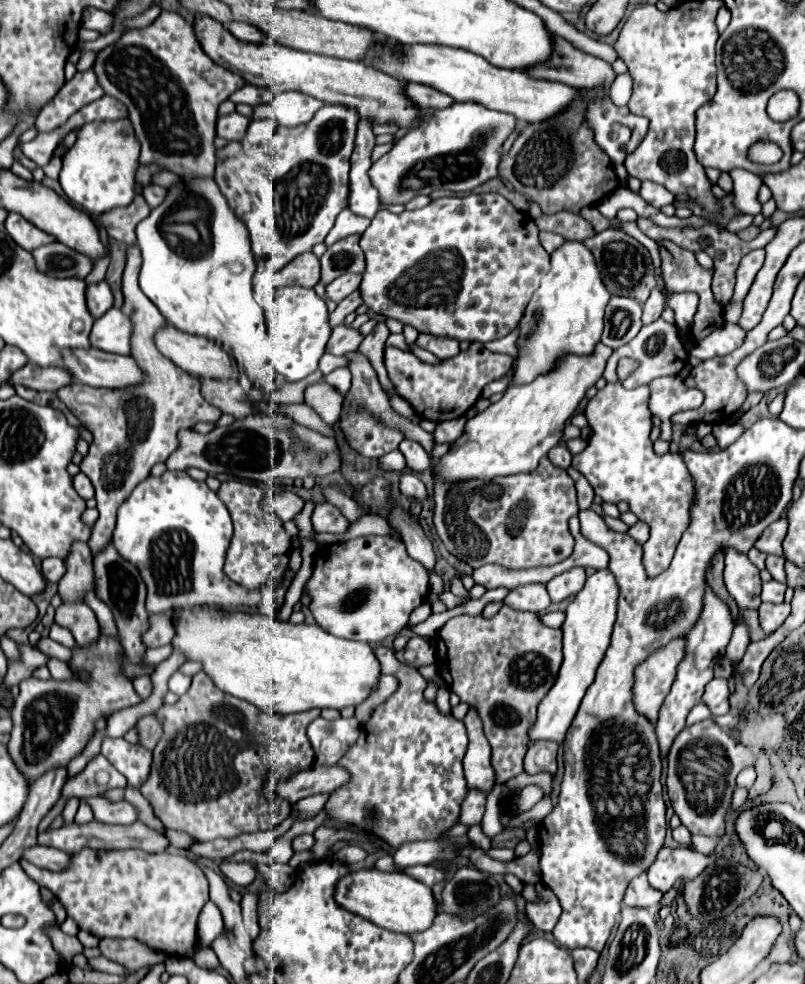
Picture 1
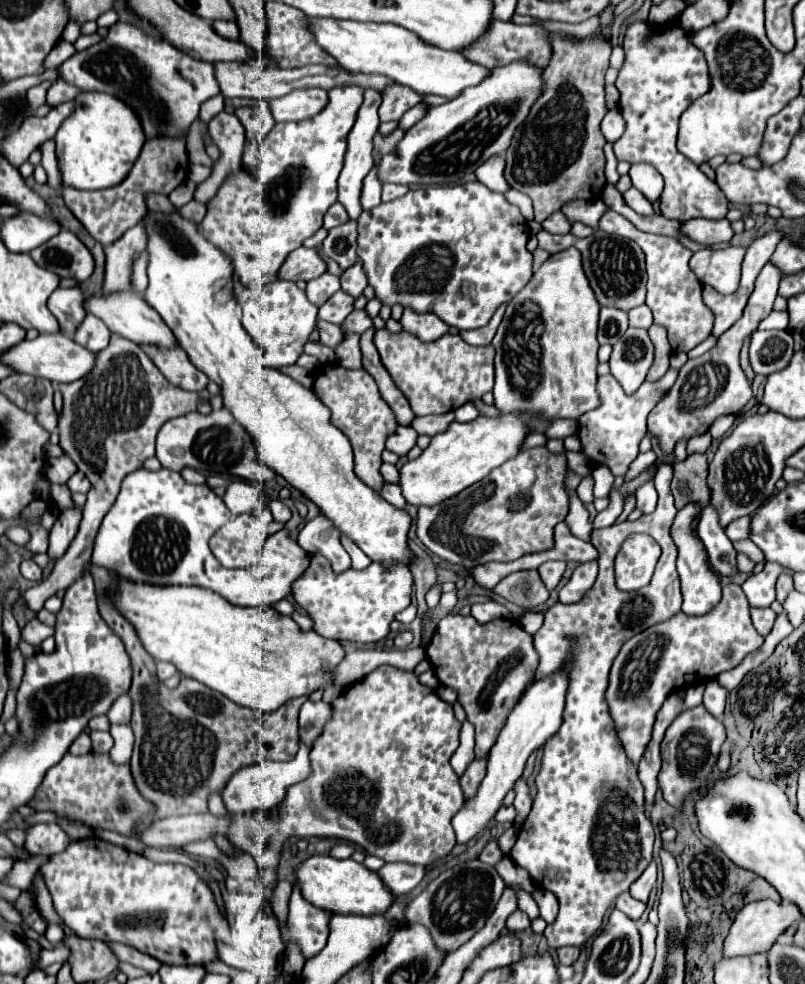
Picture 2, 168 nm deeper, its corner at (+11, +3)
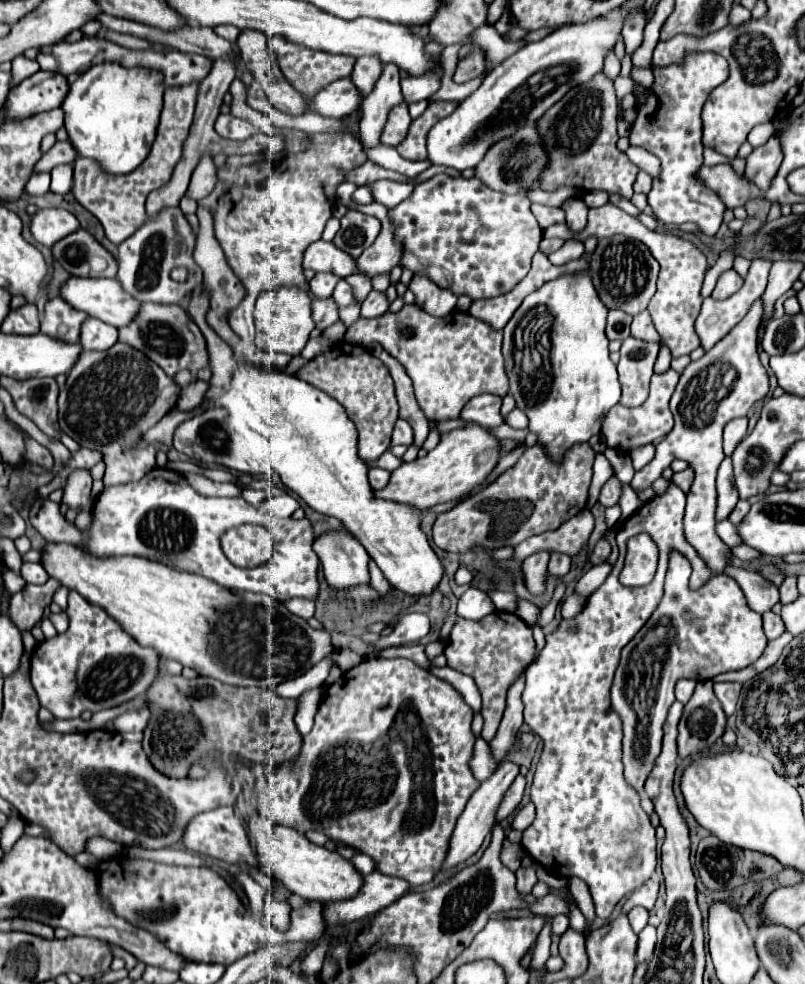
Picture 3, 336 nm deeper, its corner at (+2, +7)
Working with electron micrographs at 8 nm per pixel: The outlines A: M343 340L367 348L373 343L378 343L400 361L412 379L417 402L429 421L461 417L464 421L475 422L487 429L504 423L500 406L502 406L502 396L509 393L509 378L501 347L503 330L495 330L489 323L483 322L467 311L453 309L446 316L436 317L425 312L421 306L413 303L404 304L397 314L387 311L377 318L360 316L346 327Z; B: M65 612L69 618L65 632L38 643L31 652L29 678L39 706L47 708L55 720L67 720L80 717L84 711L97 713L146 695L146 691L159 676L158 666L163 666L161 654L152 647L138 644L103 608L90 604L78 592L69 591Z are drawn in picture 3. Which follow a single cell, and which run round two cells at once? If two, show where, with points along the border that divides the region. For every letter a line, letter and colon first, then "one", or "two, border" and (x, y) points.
A: two, border (501, 396), (486, 392), (475, 395), (461, 409), (461, 416)
B: one

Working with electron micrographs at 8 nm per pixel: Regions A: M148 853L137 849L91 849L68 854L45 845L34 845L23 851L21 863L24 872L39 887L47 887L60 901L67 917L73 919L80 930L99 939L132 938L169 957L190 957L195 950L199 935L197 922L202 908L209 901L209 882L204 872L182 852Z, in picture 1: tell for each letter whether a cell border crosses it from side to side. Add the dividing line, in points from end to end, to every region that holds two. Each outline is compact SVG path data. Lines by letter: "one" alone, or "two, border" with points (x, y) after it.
A: two, border (69, 854), (67, 867), (58, 871), (22, 860)

